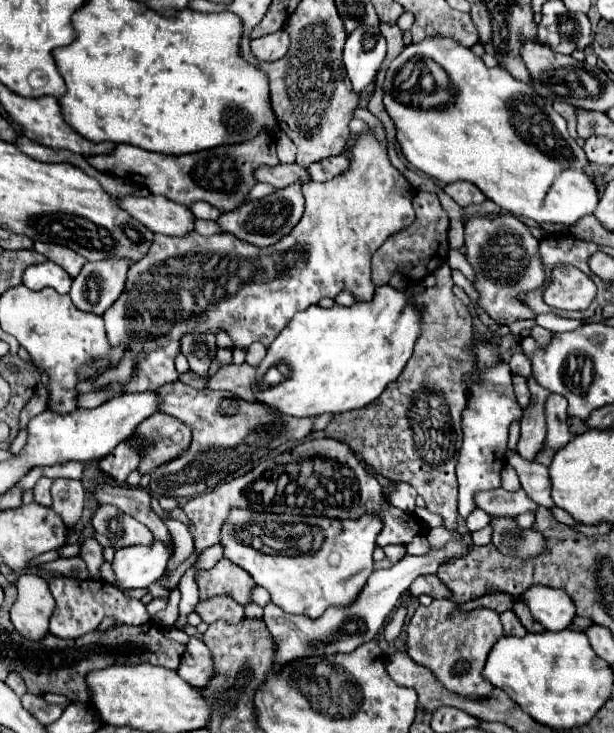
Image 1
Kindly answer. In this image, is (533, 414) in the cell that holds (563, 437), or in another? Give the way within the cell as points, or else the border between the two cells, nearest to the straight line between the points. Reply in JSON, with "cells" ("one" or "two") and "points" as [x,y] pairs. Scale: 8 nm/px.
{"cells":"two","points":[[544,447],[547,435],[544,403],[547,399],[547,396],[549,396],[550,393]]}

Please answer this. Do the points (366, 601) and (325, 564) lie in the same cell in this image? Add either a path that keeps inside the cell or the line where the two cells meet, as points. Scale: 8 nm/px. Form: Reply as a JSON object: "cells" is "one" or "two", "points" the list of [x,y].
{"cells":"two","points":[[300,615],[316,620],[330,607],[346,608],[350,606],[357,599],[362,587],[365,587],[367,580],[369,580],[374,571]]}

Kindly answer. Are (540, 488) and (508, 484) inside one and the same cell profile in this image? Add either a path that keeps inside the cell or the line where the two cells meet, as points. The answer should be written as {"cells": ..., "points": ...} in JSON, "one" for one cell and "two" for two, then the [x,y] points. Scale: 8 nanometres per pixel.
{"cells":"two","points":[[506,463],[509,463],[517,471],[520,480],[520,487]]}

